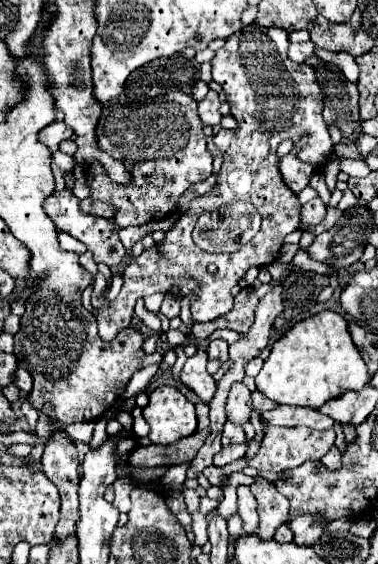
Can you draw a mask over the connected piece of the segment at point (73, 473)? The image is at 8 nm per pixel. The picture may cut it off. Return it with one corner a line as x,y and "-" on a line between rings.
63,429
53,431
51,443
45,445
41,463
35,463
33,469
43,465
43,473
59,487
61,495
61,519
55,527
55,541
75,535
77,503
79,503
79,461
75,443
67,439

